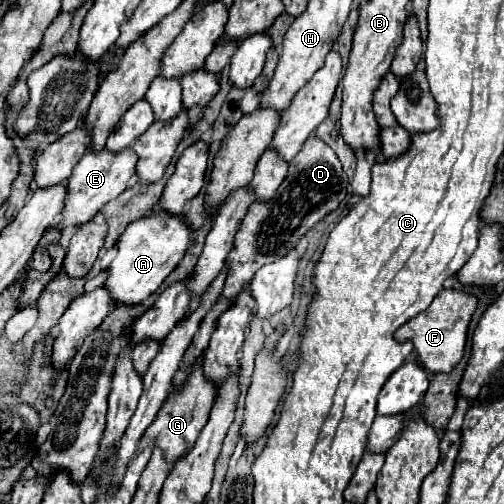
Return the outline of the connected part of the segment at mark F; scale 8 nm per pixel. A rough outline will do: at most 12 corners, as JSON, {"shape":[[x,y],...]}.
{"shape":[[441,290],[395,340],[429,374],[463,356],[477,298]]}

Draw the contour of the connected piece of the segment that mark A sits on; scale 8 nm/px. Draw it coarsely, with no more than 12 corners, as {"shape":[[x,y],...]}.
{"shape":[[157,208],[117,240],[103,288],[141,304],[191,242],[183,218]]}

